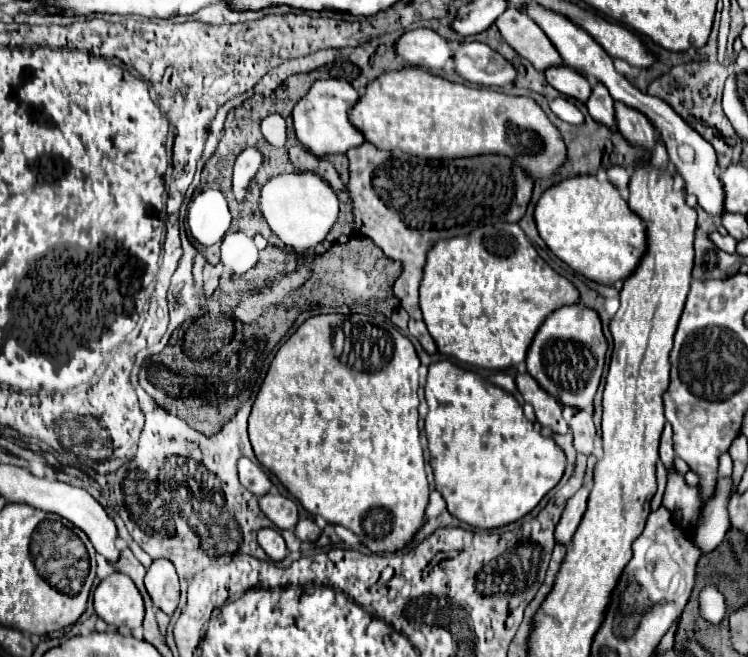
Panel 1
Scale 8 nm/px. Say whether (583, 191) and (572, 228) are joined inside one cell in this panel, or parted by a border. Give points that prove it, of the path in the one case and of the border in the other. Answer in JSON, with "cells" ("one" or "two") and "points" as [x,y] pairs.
{"cells":"one","points":[[577,210]]}

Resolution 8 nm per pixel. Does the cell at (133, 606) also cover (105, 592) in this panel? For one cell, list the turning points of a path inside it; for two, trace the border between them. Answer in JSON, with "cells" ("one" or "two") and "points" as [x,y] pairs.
{"cells":"one","points":[[134,611]]}

